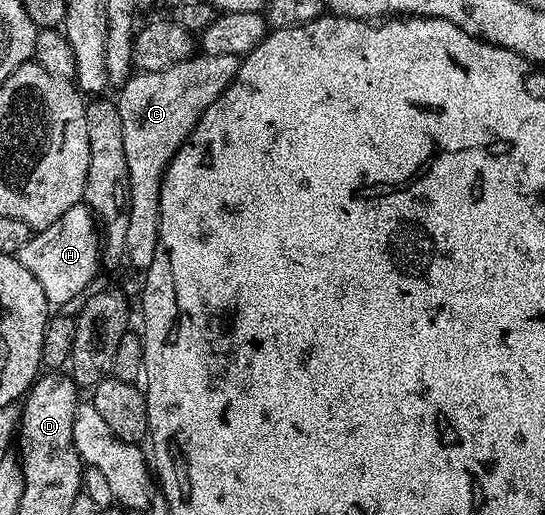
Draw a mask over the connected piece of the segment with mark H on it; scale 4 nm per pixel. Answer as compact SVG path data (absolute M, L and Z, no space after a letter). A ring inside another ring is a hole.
M80 202L65 210L53 226L38 229L17 253L17 258L25 270L37 278L41 290L45 290L48 305L65 306L70 300L79 300L100 275L101 269L101 232L91 209Z

